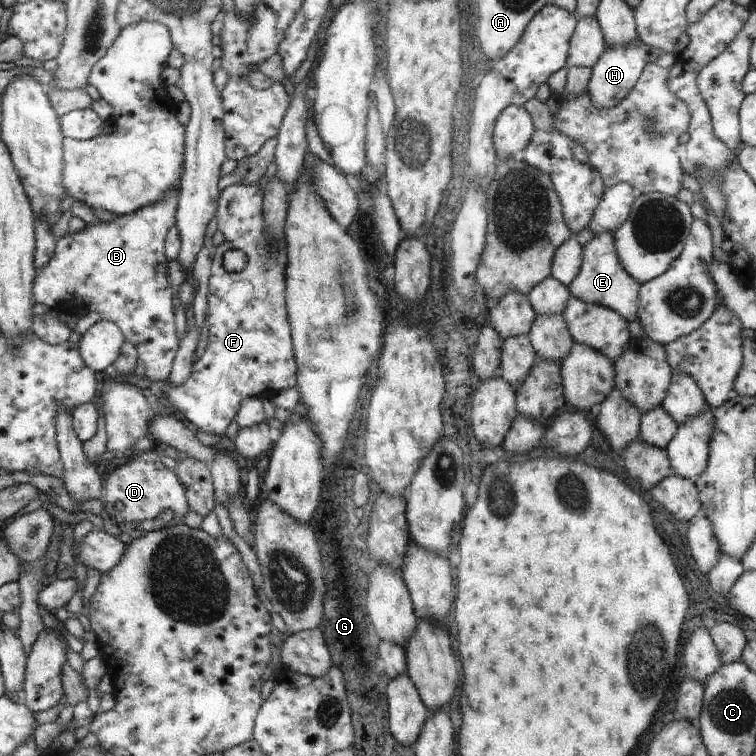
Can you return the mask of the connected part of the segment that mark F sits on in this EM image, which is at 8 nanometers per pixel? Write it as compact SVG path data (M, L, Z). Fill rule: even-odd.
M259 185L227 186L225 189L222 189L219 194L215 216L217 229L222 232L225 239L221 245L217 246L216 253L211 256L212 266L211 276L209 278L208 306L206 311L206 322L208 322L208 344L204 350L204 354L200 356L198 361L193 363L193 371L190 373L188 380L186 380L181 387L173 387L169 384L169 380L166 380L166 383L169 385L166 392L168 400L170 400L174 407L182 412L182 414L184 414L184 416L194 424L194 426L197 426L201 430L204 438L206 434L218 434L218 436L220 436L220 434L225 434L228 425L237 415L242 399L245 399L246 397L263 398L268 394L270 396L275 396L280 391L297 388L297 362L294 358L291 326L285 307L285 270L287 267L286 248L285 246L279 247L275 238L267 231L267 224L264 222L265 218L263 217L263 190ZM234 248L243 250L244 254L249 258L248 264L239 273L228 272L222 264L222 255L226 250L234 250Z

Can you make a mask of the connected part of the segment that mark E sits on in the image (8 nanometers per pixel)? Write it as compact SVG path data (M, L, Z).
M602 233L601 235L594 235L594 238L582 248L583 261L580 272L570 283L569 291L571 294L587 303L609 308L617 312L629 323L638 321L637 310L641 284L622 268L622 263L616 252L613 234Z

